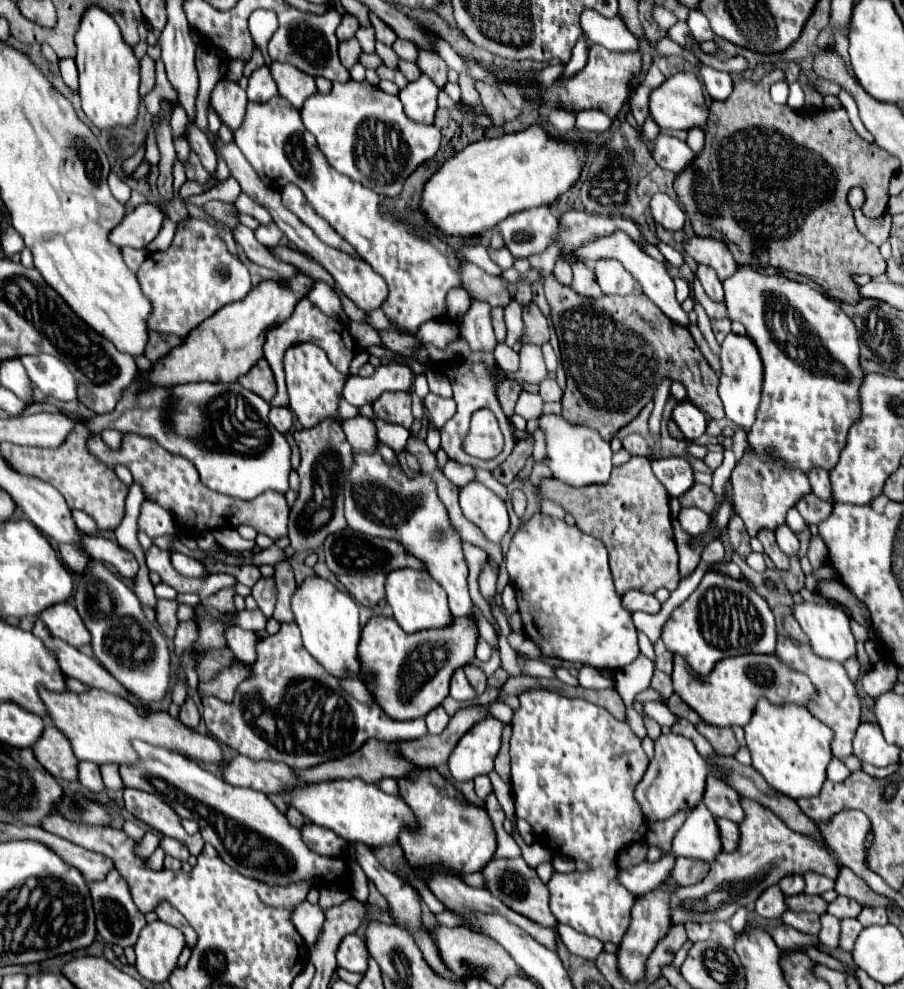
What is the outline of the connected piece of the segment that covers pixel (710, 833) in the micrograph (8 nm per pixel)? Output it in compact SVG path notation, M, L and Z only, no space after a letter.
M701 801L693 811L687 813L687 821L673 837L673 853L713 863L723 851L717 833L717 819Z

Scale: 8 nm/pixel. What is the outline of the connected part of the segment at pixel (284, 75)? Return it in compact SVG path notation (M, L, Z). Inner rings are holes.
M271 61L269 65L271 69L271 75L277 83L277 89L279 89L279 95L285 97L293 107L301 109L303 101L317 93L317 87L315 87L315 81L311 75L305 75L303 71L299 71L297 67L289 65L289 63L277 63L277 61Z

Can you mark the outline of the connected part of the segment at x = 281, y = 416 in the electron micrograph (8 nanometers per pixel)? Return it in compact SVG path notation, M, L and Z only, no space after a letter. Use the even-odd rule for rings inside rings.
M271 407L269 421L279 433L287 433L291 429L291 411L289 407Z

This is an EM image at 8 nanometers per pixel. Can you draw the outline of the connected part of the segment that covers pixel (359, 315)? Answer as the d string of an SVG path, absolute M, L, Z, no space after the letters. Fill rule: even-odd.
M341 295L341 299L343 299L343 309L345 309L349 319L353 319L357 323L367 323L367 313L365 311L357 309L355 303L349 303L349 299L345 299L345 295Z

